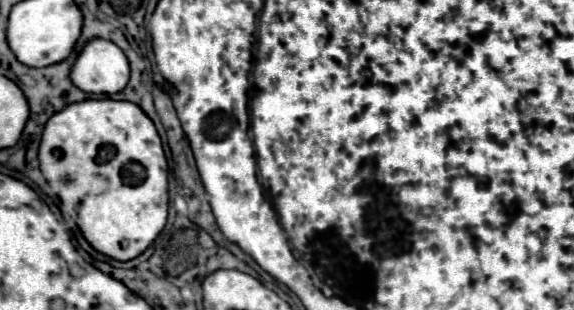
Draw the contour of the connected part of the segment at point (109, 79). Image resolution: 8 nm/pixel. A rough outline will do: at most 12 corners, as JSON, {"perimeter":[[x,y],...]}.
{"perimeter":[[93,38],[71,80],[89,94],[117,94],[129,62],[117,44]]}

